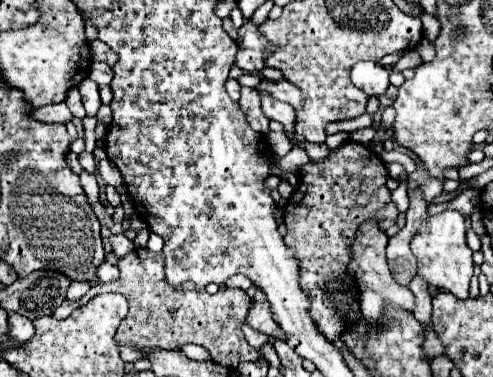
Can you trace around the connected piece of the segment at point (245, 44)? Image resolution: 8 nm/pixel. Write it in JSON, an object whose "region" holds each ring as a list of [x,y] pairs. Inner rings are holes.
{"region":[[[245,21],[239,29],[239,43],[237,43],[237,55],[235,65],[249,73],[259,73],[263,69],[265,53],[269,51],[269,43],[265,37],[261,37],[257,25],[253,21]]]}

